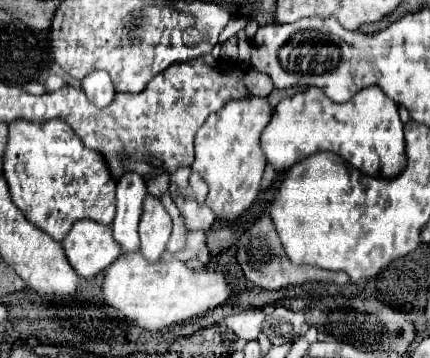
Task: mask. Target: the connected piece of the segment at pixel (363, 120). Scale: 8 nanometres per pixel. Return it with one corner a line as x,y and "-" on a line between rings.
315,86
295,96
283,98
261,134
261,148
267,156
267,162
277,172
287,170
295,162
301,162
309,154
321,150
333,152
361,172
377,178
395,178
407,162
403,122
399,120
397,104
387,98
379,86
367,86
343,104
331,102

